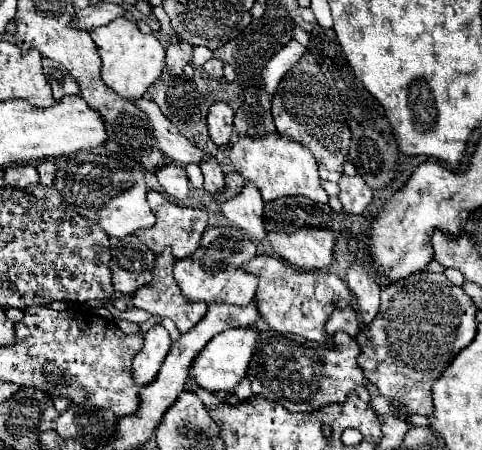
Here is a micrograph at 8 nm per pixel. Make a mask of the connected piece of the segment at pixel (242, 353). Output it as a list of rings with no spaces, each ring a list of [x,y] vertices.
[[[247,326],[247,328],[229,328],[221,334],[217,334],[195,358],[193,366],[191,366],[191,378],[197,382],[197,386],[209,390],[209,392],[233,392],[233,388],[245,378],[251,356],[255,354],[257,342],[259,342],[261,332],[255,326]]]

